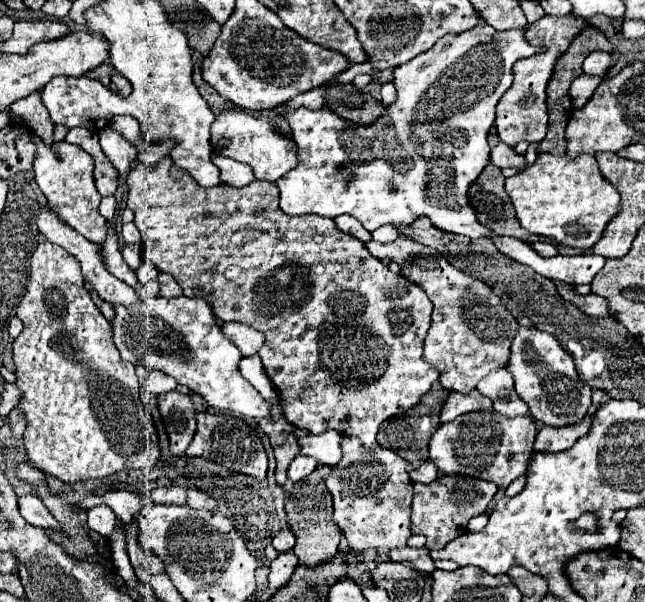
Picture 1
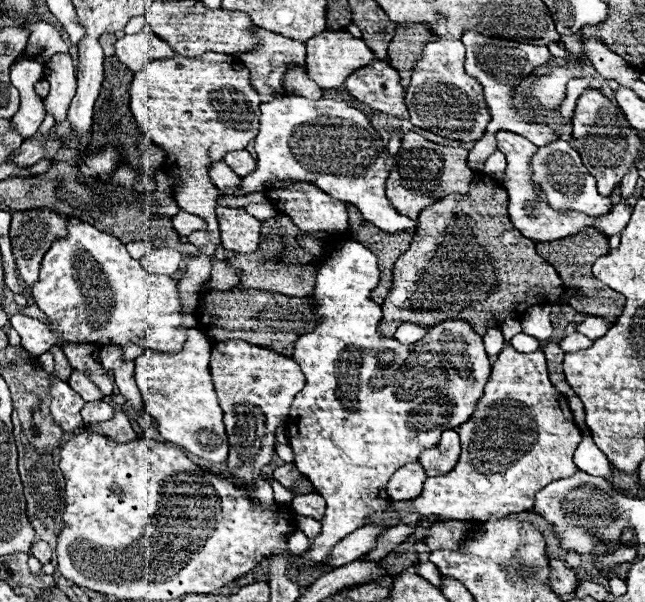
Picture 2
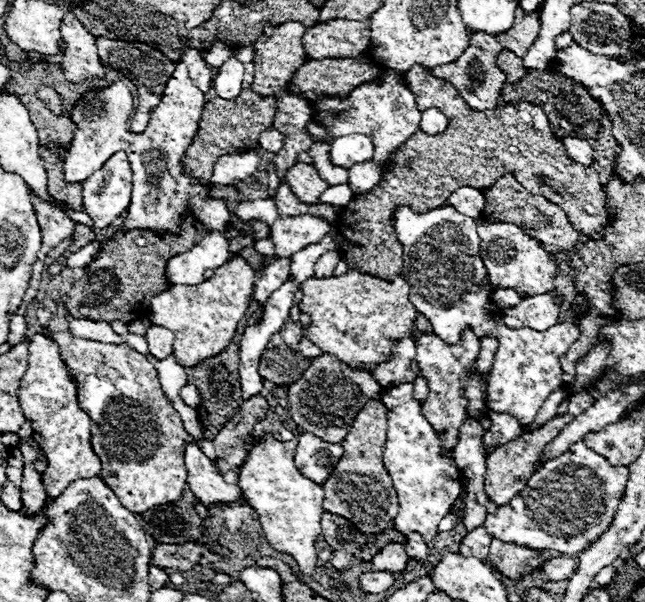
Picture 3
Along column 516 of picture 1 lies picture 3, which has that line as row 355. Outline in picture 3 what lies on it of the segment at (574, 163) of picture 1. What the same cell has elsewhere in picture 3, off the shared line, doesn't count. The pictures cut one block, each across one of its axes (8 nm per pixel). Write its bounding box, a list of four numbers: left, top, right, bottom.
[150,254,256,368]

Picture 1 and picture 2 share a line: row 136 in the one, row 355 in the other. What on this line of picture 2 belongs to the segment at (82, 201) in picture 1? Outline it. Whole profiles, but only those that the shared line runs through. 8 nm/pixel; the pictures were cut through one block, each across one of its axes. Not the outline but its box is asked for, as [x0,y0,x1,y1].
[10,222,198,356]

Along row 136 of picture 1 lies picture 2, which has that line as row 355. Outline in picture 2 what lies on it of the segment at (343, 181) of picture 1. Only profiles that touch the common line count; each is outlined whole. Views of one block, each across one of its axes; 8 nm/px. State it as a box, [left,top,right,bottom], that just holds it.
[286,240,492,562]

